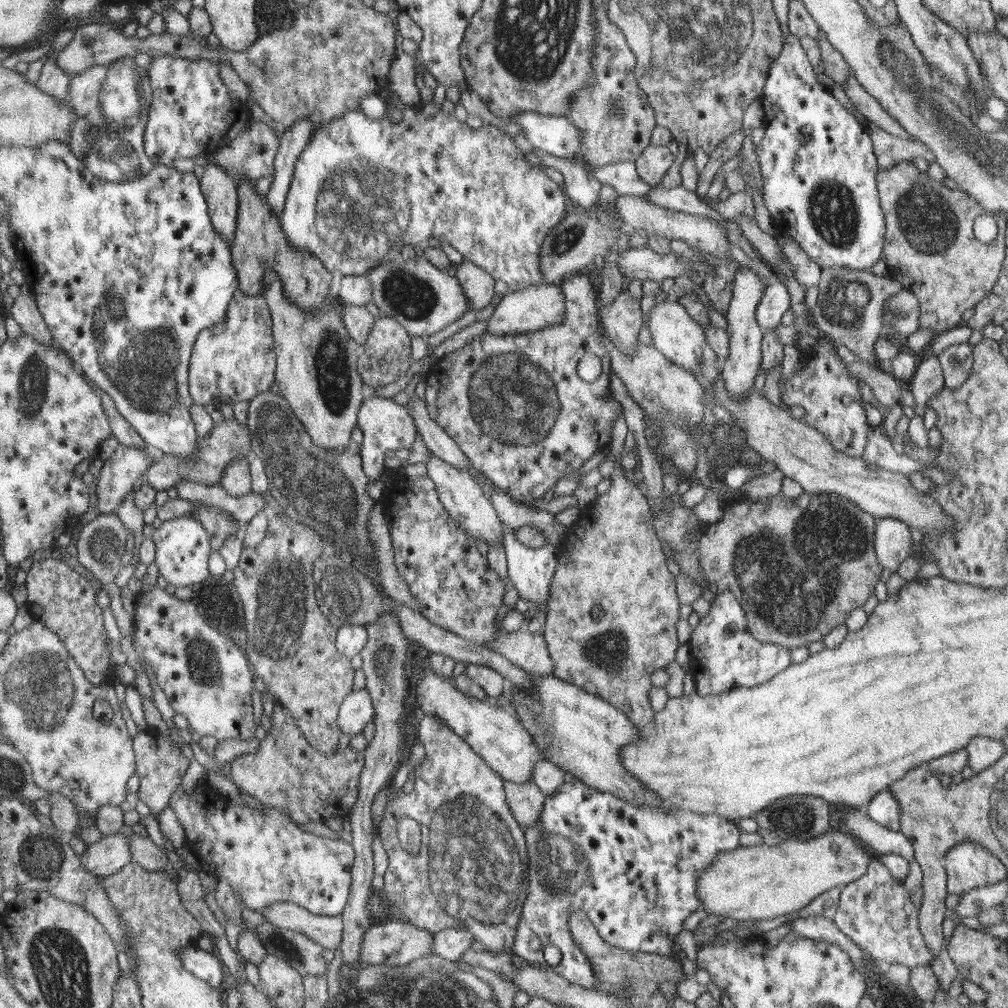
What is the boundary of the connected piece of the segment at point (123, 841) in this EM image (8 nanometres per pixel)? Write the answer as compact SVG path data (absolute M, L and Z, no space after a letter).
M116 833L115 835L102 836L98 842L89 844L81 857L83 867L97 878L114 876L125 864L132 862L129 851L129 837L127 834Z

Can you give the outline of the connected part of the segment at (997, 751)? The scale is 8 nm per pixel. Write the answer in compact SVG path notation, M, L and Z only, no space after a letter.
M976 736L970 739L965 748L968 754L968 767L975 774L992 767L1004 756L1006 749L1001 740L986 739Z

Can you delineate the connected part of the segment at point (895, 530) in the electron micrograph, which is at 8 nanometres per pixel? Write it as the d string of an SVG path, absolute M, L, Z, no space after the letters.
M890 517L875 522L874 550L877 561L892 573L914 552L908 527L905 522Z

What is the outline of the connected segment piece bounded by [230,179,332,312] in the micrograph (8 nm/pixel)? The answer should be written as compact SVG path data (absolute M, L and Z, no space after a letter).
M242 179L238 182L239 210L235 237L231 240L232 262L239 276L239 289L244 296L264 296L266 272L274 272L282 281L284 298L302 308L304 312L318 312L332 295L332 276L310 251L293 249L281 225L281 218L273 213L267 198L258 195L254 182Z

